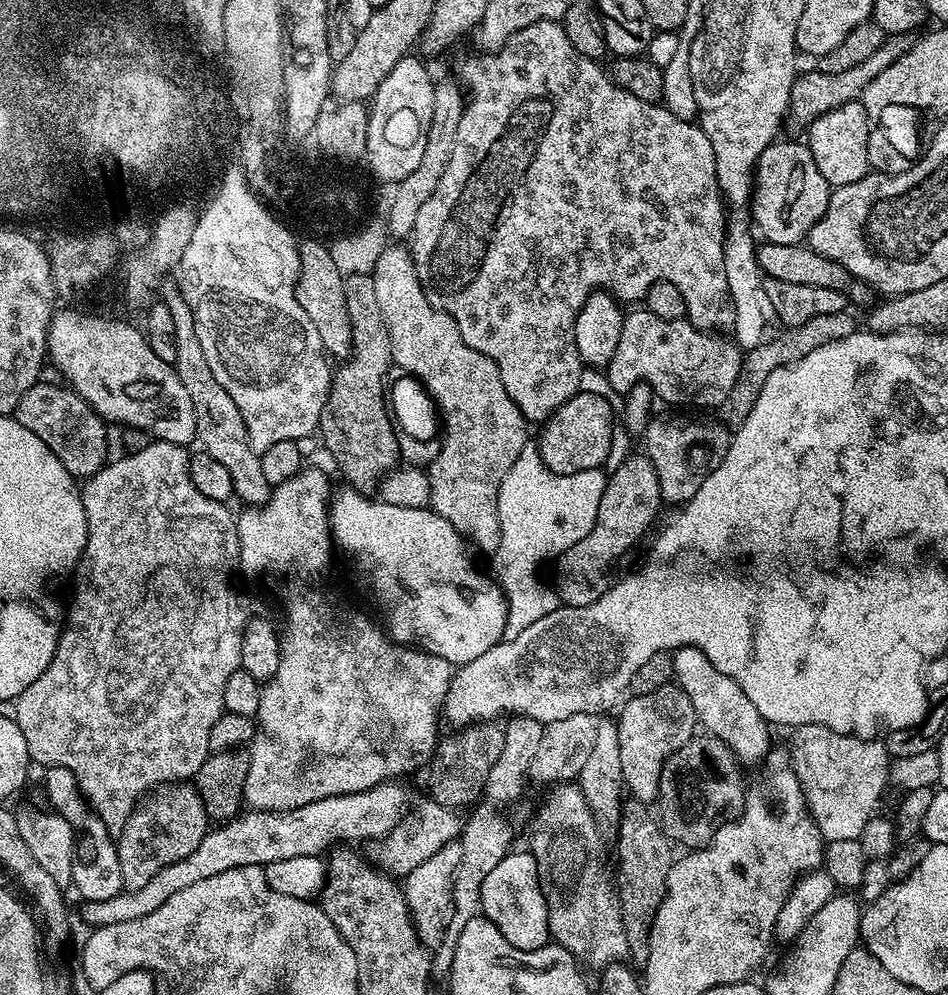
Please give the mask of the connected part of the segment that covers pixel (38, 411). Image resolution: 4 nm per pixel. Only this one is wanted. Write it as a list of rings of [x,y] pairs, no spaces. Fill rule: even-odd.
[[[37,382],[22,394],[22,402],[18,402],[14,419],[30,434],[38,434],[46,446],[66,466],[66,470],[73,478],[87,478],[99,472],[109,463],[108,456],[108,428],[106,423],[88,403],[67,387],[59,388],[56,384]]]

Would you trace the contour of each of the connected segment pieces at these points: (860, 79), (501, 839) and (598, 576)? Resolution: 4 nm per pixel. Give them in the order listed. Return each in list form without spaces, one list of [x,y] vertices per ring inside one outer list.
[[[909,34],[889,35],[883,46],[874,50],[874,54],[870,54],[870,58],[866,58],[866,62],[858,62],[858,66],[850,66],[850,70],[841,72],[817,70],[817,72],[808,72],[805,76],[804,73],[797,75],[790,90],[787,123],[789,125],[792,123],[794,127],[804,130],[822,114],[840,108],[843,104],[849,104],[852,100],[860,100],[866,86],[870,86],[870,82],[874,82],[874,78],[878,78],[878,74],[882,74],[882,70],[886,70],[886,66],[894,66],[894,62],[898,62],[898,58],[902,58],[902,54],[906,54],[912,49],[913,43],[913,37]]]
[[[481,803],[477,805],[468,818],[465,819],[461,829],[460,845],[462,857],[458,864],[457,873],[454,876],[454,888],[451,891],[451,914],[446,924],[445,933],[442,934],[442,942],[431,951],[429,960],[431,970],[429,975],[443,979],[452,971],[454,953],[457,950],[458,938],[462,936],[462,930],[470,918],[481,913],[481,886],[488,874],[498,862],[511,851],[512,830],[507,820],[492,806]]]
[[[629,455],[608,476],[606,490],[598,504],[598,515],[589,534],[557,557],[557,597],[563,605],[581,608],[593,605],[611,587],[610,570],[614,562],[626,553],[644,534],[662,507],[662,500],[656,497],[659,480],[655,466],[647,455]]]

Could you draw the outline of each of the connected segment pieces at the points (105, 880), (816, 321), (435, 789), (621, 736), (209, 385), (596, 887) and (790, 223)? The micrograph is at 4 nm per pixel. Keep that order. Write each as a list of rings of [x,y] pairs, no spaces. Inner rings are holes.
[[[52,767],[46,774],[42,788],[47,794],[49,807],[58,816],[65,818],[66,822],[70,822],[72,830],[79,836],[71,866],[71,889],[75,890],[85,903],[106,901],[117,896],[123,891],[124,883],[111,829],[89,807],[70,770],[65,767]]]
[[[845,310],[838,314],[815,316],[802,326],[781,331],[774,339],[762,346],[747,349],[746,355],[740,361],[738,382],[734,382],[730,394],[724,399],[722,411],[725,418],[723,419],[732,426],[743,424],[750,410],[754,410],[754,402],[758,402],[758,394],[762,394],[762,386],[766,378],[770,378],[774,370],[785,368],[787,364],[806,358],[806,354],[810,354],[810,350],[818,350],[818,346],[826,346],[828,342],[838,342],[838,338],[846,338],[857,332],[858,324],[850,313],[851,311]]]
[[[480,722],[465,727],[461,732],[464,732],[461,736],[450,736],[437,743],[427,769],[431,799],[453,810],[464,810],[467,804],[475,805],[481,799],[490,770],[503,748],[504,728],[499,723]]]
[[[673,682],[650,694],[632,696],[629,704],[620,712],[616,724],[618,746],[622,756],[622,774],[627,795],[648,806],[659,797],[659,780],[663,766],[678,749],[690,742],[698,728],[698,717],[694,702],[686,698],[680,685]]]
[[[175,283],[164,288],[162,301],[169,307],[174,318],[174,340],[177,343],[177,360],[175,370],[182,386],[186,386],[186,394],[190,394],[190,402],[194,402],[196,415],[196,440],[204,443],[203,451],[210,458],[215,458],[230,470],[234,482],[234,496],[248,506],[259,506],[268,501],[273,485],[266,482],[262,474],[260,453],[255,452],[248,441],[246,422],[242,422],[242,414],[238,406],[234,406],[234,398],[226,394],[226,386],[214,378],[214,370],[210,370],[210,362],[206,362],[206,350],[198,343],[198,330],[194,330],[194,314],[186,302],[183,293]]]
[[[560,782],[553,788],[556,789],[545,798],[536,816],[536,833],[530,845],[540,869],[544,901],[548,904],[548,931],[551,939],[577,961],[615,965],[629,955],[628,939],[620,921],[617,889],[604,873],[601,829],[575,783]]]
[[[772,143],[761,154],[760,163],[756,165],[750,212],[755,227],[764,231],[763,239],[767,243],[796,246],[807,237],[808,231],[823,219],[824,212],[828,210],[830,181],[816,164],[807,143],[780,143]]]

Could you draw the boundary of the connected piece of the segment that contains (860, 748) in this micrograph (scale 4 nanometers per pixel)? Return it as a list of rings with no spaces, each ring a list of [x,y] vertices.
[[[815,726],[805,727],[803,732],[805,740],[794,739],[788,754],[819,832],[825,841],[859,839],[890,780],[892,760],[887,745],[876,738],[837,736]]]

